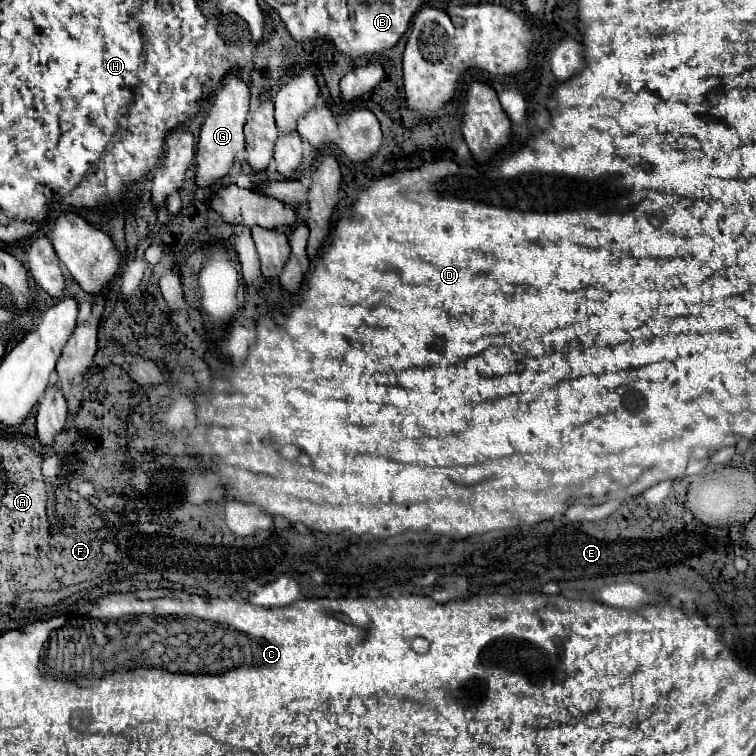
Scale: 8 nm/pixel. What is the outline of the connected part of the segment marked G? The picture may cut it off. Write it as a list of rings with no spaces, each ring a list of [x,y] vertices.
[[[229,72],[223,80],[223,86],[217,88],[213,94],[207,118],[201,126],[199,142],[197,142],[197,186],[209,186],[213,180],[225,176],[235,160],[235,154],[245,148],[243,126],[249,110],[249,88],[247,84],[235,74]]]

